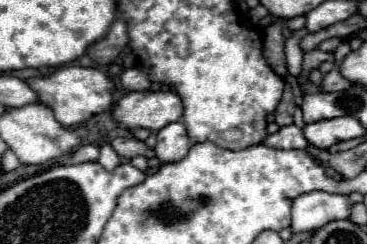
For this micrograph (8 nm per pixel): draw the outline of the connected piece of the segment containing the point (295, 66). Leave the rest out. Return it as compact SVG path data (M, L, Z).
M305 28L293 32L292 36L285 41L285 55L288 73L297 77L302 71L304 52L300 48L301 39L307 35Z

